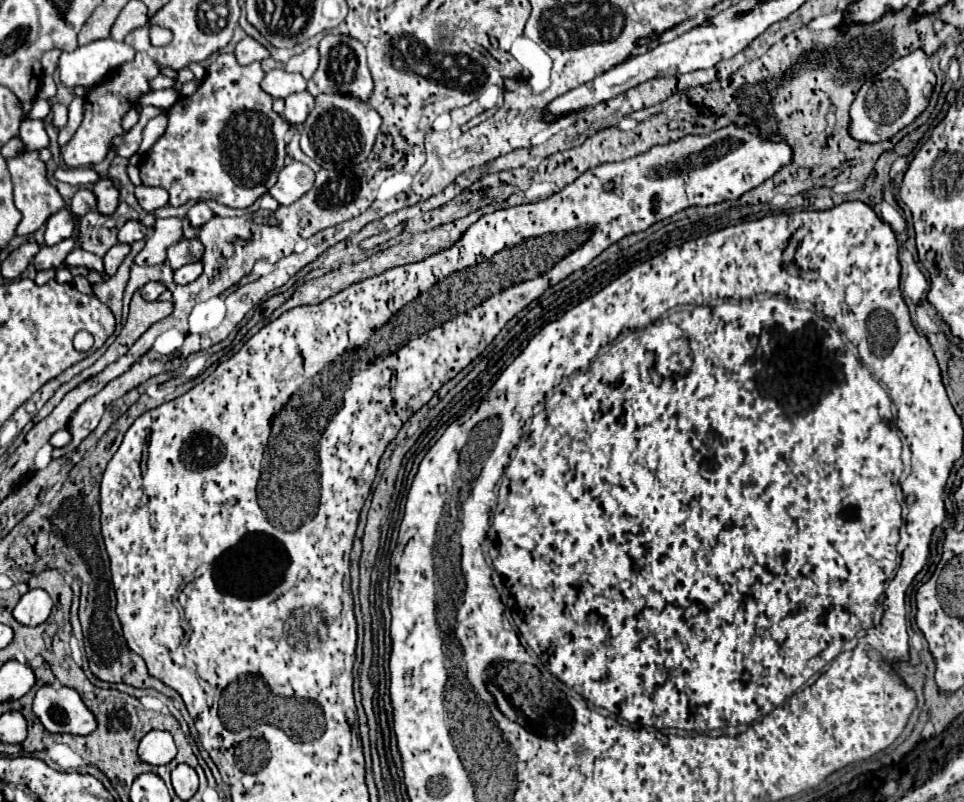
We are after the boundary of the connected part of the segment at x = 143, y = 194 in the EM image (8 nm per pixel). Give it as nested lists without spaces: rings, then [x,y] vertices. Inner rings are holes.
[[[140,185],[140,187],[136,187],[136,199],[142,205],[142,209],[148,211],[148,213],[168,205],[168,193],[164,189],[160,189],[160,187]]]

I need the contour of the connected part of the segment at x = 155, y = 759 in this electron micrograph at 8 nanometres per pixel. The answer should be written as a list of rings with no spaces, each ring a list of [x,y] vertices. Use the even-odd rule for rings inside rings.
[[[150,731],[142,737],[138,755],[150,765],[166,765],[176,757],[176,745],[168,731]]]

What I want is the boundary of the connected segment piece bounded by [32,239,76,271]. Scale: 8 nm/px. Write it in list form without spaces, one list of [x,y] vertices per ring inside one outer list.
[[[64,239],[52,247],[44,245],[40,247],[40,251],[36,253],[36,257],[32,259],[32,265],[36,267],[36,271],[42,271],[42,269],[58,269],[62,267],[66,255],[76,247],[74,239]]]

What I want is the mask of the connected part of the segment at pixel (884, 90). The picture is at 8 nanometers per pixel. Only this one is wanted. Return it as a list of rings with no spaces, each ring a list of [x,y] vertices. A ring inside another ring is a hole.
[[[922,49],[896,59],[882,73],[870,77],[858,91],[850,109],[850,133],[864,143],[878,143],[894,137],[900,129],[910,125],[926,107],[936,85],[936,75],[928,67],[928,55]]]

